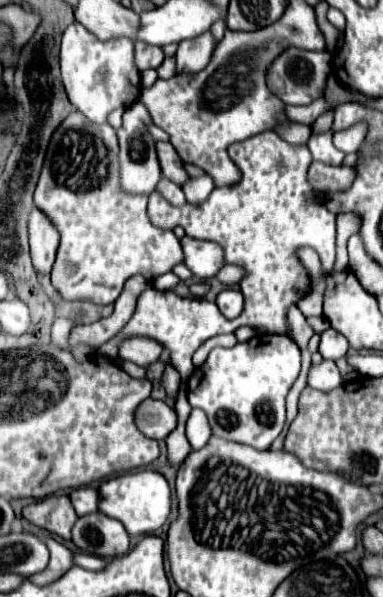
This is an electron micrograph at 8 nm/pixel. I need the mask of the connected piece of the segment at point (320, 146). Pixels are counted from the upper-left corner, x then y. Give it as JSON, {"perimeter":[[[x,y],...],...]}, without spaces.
{"perimeter":[[[323,131],[323,133],[313,133],[307,147],[311,149],[311,155],[313,155],[313,161],[323,161],[323,163],[329,163],[329,165],[341,165],[343,159],[345,159],[345,153],[341,153],[333,141],[333,131]]]}

